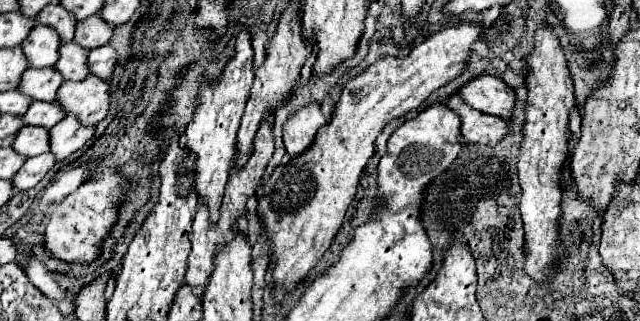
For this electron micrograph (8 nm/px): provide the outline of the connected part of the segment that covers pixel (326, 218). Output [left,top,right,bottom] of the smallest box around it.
[258,23,500,301]

